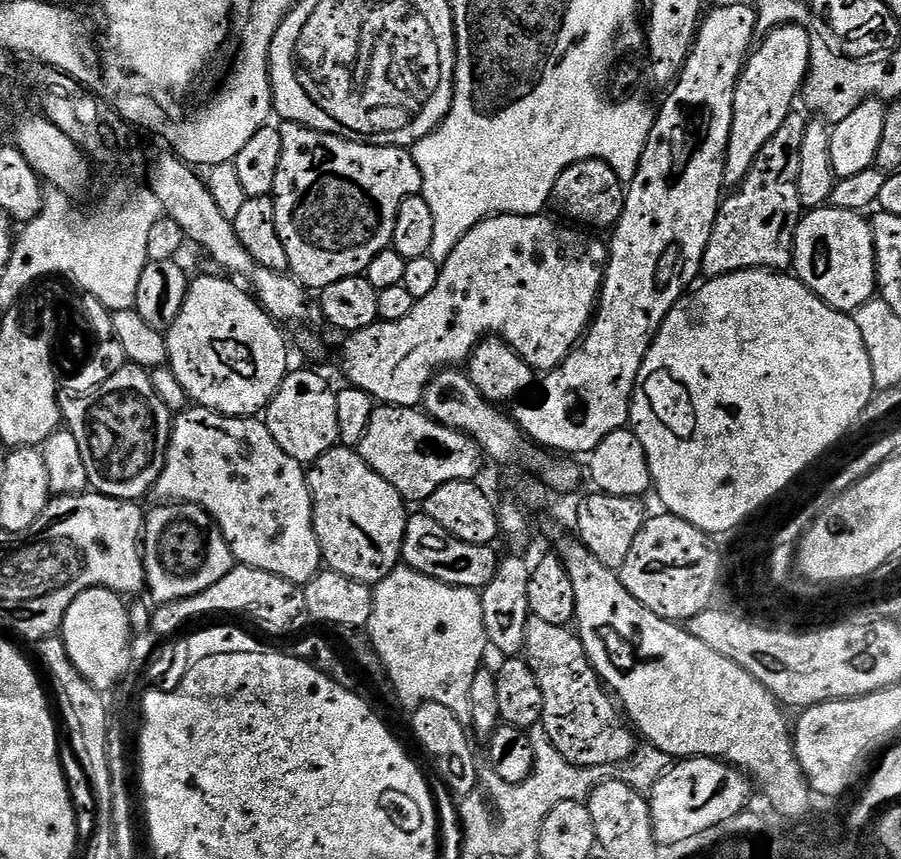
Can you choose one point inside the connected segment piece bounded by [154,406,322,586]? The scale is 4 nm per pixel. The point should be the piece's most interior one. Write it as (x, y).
(230, 466)

